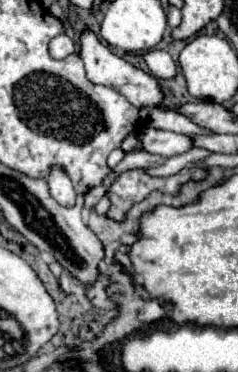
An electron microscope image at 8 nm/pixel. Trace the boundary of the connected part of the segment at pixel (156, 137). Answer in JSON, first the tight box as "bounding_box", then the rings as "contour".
{"bounding_box":[140,128,194,158],"contour":[[[144,128],[140,132],[140,142],[146,152],[158,154],[162,158],[170,158],[176,154],[188,152],[194,146],[190,136],[166,132],[166,130],[156,130],[156,128]]]}

